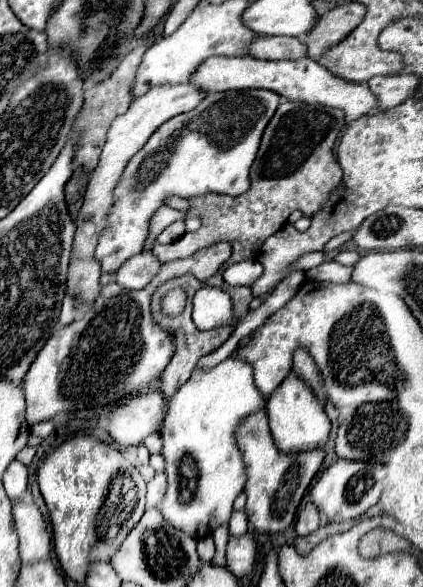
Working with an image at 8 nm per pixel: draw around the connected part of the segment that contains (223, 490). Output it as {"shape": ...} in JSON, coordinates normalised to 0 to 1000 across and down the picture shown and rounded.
{"shape":[[[539,608],[520,622],[496,632],[459,632],[444,652],[402,680],[402,697],[378,731],[388,748],[383,775],[392,782],[392,809],[397,809],[397,836],[374,860],[374,871],[402,888],[411,898],[440,905],[459,915],[496,911],[515,894],[530,894],[544,884],[548,857],[572,840],[582,823],[582,792],[572,789],[572,768],[558,758],[558,731],[567,721],[605,700],[629,693],[624,673],[596,649],[596,629],[567,612]]]}

